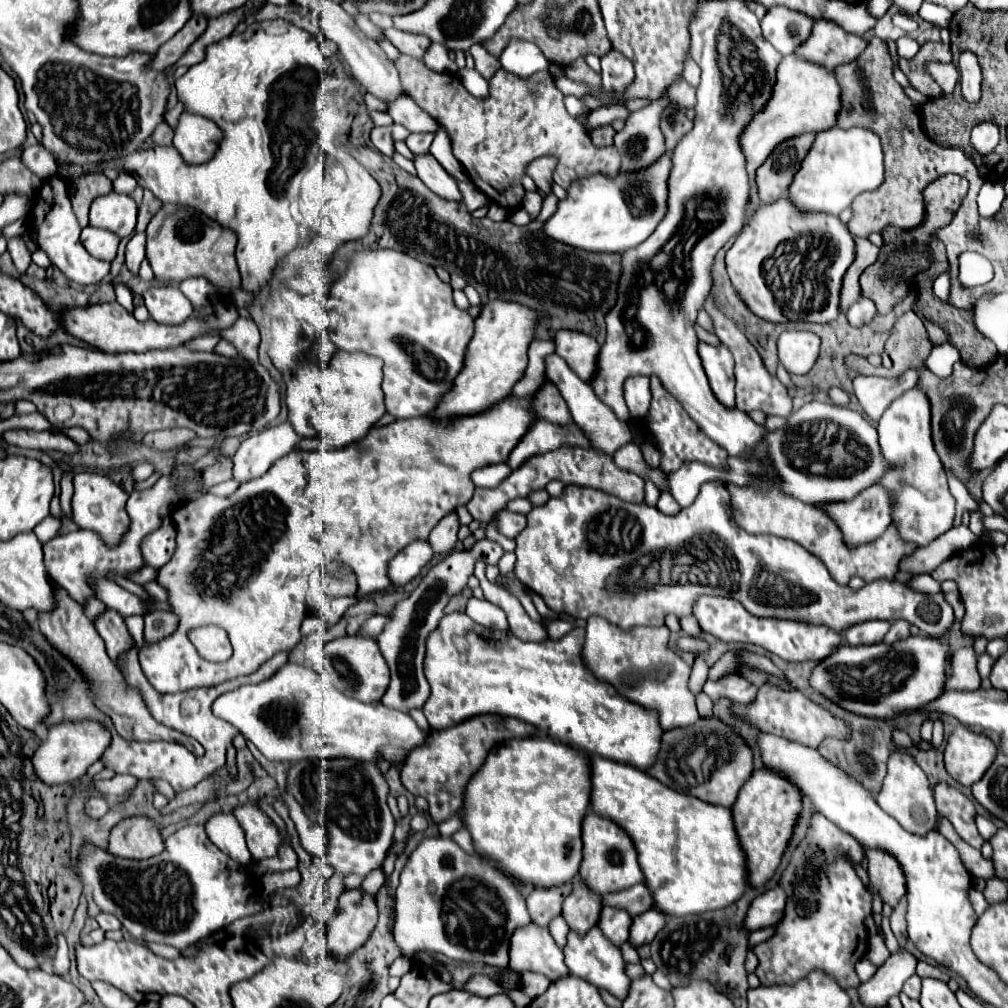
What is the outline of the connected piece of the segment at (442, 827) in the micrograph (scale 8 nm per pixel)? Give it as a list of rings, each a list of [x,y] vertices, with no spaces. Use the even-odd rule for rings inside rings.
[[[457,812],[453,818],[449,818],[449,820],[445,820],[443,824],[439,824],[439,832],[441,832],[441,836],[451,836],[451,834],[455,834],[459,828],[463,828],[461,814],[459,814],[459,812]]]

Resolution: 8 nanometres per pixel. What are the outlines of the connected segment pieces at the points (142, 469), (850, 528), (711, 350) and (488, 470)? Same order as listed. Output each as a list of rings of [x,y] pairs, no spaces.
[[[141,462],[141,464],[137,464],[137,466],[133,468],[133,478],[135,478],[135,482],[147,480],[151,474],[153,474],[153,466],[147,464],[147,462]]]
[[[869,486],[857,494],[857,498],[849,502],[829,502],[829,506],[817,506],[823,510],[831,520],[839,526],[845,544],[849,546],[859,546],[859,544],[869,544],[875,538],[879,538],[887,526],[891,524],[891,502],[887,490],[881,490],[881,486]]]
[[[699,340],[699,356],[709,378],[711,390],[717,400],[725,406],[735,406],[735,378],[733,378],[733,356],[727,346],[711,346]]]
[[[495,464],[495,466],[483,466],[483,468],[477,468],[473,474],[471,474],[471,480],[477,488],[493,488],[497,486],[507,474],[511,472],[509,466],[505,464]]]

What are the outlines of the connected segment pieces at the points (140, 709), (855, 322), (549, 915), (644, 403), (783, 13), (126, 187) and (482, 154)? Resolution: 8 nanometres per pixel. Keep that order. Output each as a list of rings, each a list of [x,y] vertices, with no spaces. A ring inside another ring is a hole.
[[[51,580],[51,586],[53,586],[53,596],[55,596],[55,608],[53,610],[47,610],[47,612],[39,612],[39,630],[45,634],[45,638],[59,650],[63,652],[69,660],[73,660],[85,676],[89,676],[91,684],[93,684],[93,692],[95,692],[95,702],[97,702],[97,708],[103,710],[107,716],[111,716],[117,732],[123,736],[123,738],[129,738],[129,740],[169,740],[169,742],[179,742],[183,744],[187,750],[191,750],[195,756],[203,756],[205,754],[205,748],[195,740],[195,738],[189,738],[187,734],[181,734],[179,730],[173,730],[173,728],[167,728],[163,724],[159,724],[145,708],[143,700],[141,700],[141,694],[133,688],[129,688],[117,666],[113,664],[113,660],[107,656],[105,652],[105,642],[101,640],[101,636],[97,634],[97,630],[93,628],[93,622],[85,616],[83,612],[83,606],[77,606],[77,602],[73,602],[73,598],[69,598],[69,594],[65,594],[65,590],[61,590],[61,586],[57,586]]]
[[[861,296],[849,310],[847,310],[847,322],[853,326],[853,328],[861,328],[865,324],[869,324],[871,320],[875,318],[875,304]]]
[[[567,882],[557,888],[535,888],[527,896],[527,910],[531,916],[531,922],[537,926],[549,926],[549,922],[561,914],[561,902],[565,898],[565,892],[573,888],[573,882]]]
[[[629,376],[623,384],[625,388],[625,402],[633,418],[643,418],[649,410],[651,392],[649,392],[649,378],[645,376]]]
[[[773,8],[761,20],[763,36],[783,54],[789,56],[795,48],[809,38],[813,20],[801,12],[793,12],[787,8]]]
[[[121,172],[117,180],[113,180],[113,190],[115,192],[123,192],[123,194],[131,194],[137,186],[137,180],[133,176],[129,176],[127,172]]]
[[[401,56],[395,66],[399,70],[403,90],[417,102],[419,108],[423,108],[429,116],[433,114],[433,118],[447,128],[453,156],[465,166],[469,180],[491,202],[507,210],[517,208],[521,170],[535,158],[557,158],[553,178],[563,188],[581,176],[605,174],[613,178],[619,170],[621,156],[615,146],[593,146],[587,130],[577,126],[575,118],[565,110],[564,95],[557,90],[548,71],[536,72],[532,78],[497,72],[489,80],[489,98],[473,98],[455,74],[431,72],[421,60]]]

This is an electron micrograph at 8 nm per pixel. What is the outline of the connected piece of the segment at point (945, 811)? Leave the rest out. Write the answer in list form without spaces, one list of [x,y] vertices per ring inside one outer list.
[[[945,782],[937,783],[935,786],[935,802],[937,802],[937,810],[939,814],[947,816],[955,828],[955,832],[973,848],[981,848],[985,844],[985,840],[981,838],[981,834],[977,832],[975,826],[975,806],[973,802],[957,790],[951,788]]]

